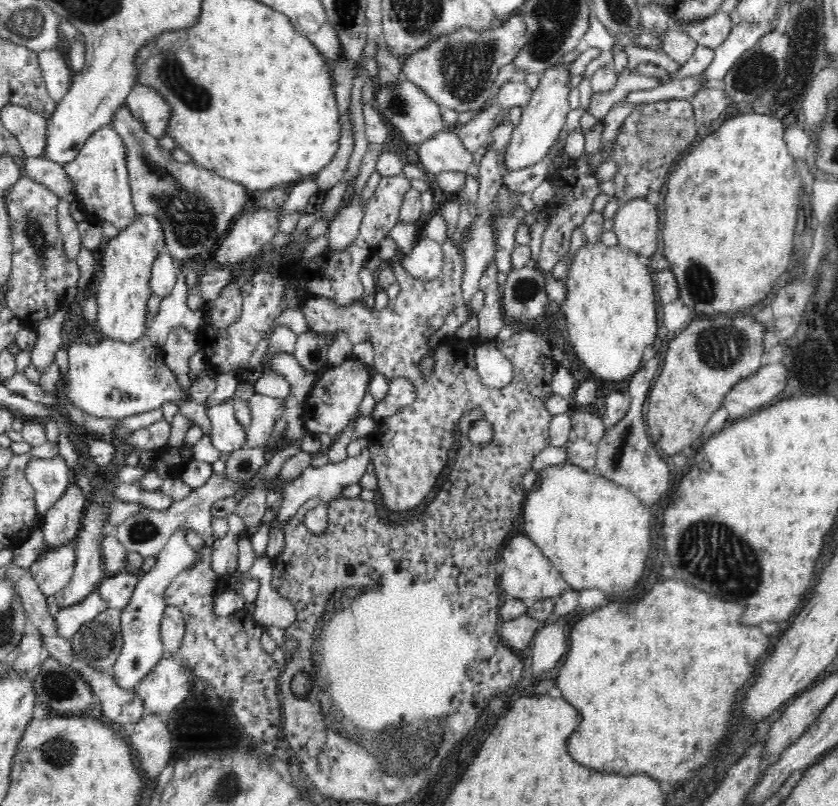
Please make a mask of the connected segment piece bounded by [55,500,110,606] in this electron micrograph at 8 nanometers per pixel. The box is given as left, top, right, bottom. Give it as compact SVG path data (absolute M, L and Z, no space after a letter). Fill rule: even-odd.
M104 500L104 504L95 504L90 502L85 507L82 518L82 526L76 540L74 540L74 553L76 554L75 568L73 570L72 581L70 584L64 586L62 590L59 590L55 594L55 600L57 606L66 606L67 604L74 604L81 598L84 598L87 594L90 594L98 585L98 582L102 580L101 566L104 564L101 552L101 538L106 535L110 530L103 524L105 521L105 506L107 500Z

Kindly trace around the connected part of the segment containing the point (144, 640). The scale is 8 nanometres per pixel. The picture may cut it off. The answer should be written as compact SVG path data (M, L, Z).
M186 528L176 530L160 554L155 557L154 567L148 572L138 574L138 582L136 582L127 603L121 608L120 628L123 645L114 664L106 672L111 675L114 684L124 691L135 692L138 683L158 664L160 659L167 655L159 631L163 612L167 605L164 600L165 590L180 572L193 568L203 560L201 552L188 545L185 539L186 530Z

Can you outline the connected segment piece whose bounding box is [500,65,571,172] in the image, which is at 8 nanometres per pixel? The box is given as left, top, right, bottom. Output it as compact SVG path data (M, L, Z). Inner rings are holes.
M554 65L540 76L538 87L533 90L529 103L521 110L520 122L513 127L510 140L501 152L500 164L505 167L504 172L512 172L540 162L556 144L570 111L569 78L568 65Z

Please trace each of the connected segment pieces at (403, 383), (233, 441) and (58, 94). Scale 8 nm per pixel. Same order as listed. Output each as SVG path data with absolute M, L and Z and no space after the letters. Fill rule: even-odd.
M392 377L388 383L386 396L378 400L372 408L371 419L376 425L384 418L394 416L402 406L412 404L416 398L416 389L408 379Z
M232 397L214 404L212 408L205 408L205 411L212 426L209 437L218 452L229 454L244 446L245 430L234 418Z
M62 48L35 51L48 95L57 104L68 93L73 75L67 51Z

